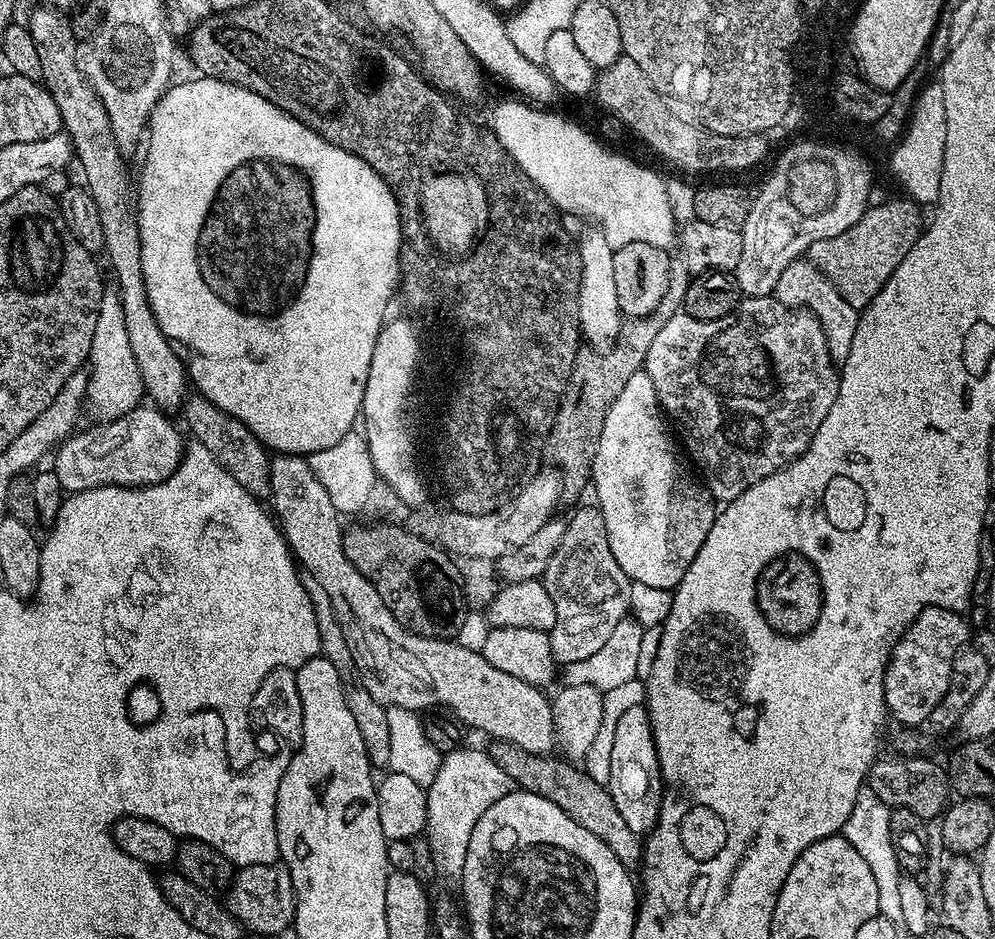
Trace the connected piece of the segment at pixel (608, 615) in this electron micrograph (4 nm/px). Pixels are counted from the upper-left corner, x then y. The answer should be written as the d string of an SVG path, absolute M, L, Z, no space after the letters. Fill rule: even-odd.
M577 507L577 512L567 517L566 534L562 534L562 542L558 542L542 577L556 611L556 621L548 633L549 644L554 660L561 665L590 658L606 643L614 626L629 615L632 581L610 554L606 522L599 507L591 507Z

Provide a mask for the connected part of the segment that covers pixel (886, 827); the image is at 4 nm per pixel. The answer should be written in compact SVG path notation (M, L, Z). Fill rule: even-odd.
M862 790L854 802L854 810L850 810L850 818L846 818L842 834L862 854L866 866L874 873L874 882L878 885L879 915L888 917L889 920L900 920L902 914L901 897L898 884L902 877L902 869L896 857L896 846L890 830L890 818L892 813L888 806L884 805L869 790Z

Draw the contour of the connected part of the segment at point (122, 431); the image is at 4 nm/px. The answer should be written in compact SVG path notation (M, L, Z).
M141 406L122 413L116 420L107 421L100 437L93 444L88 432L77 431L69 435L54 452L54 471L61 489L71 494L98 488L102 484L143 486L157 484L167 476L174 475L180 467L180 458L186 444L185 441L180 441L179 430L167 418L169 417L155 406Z

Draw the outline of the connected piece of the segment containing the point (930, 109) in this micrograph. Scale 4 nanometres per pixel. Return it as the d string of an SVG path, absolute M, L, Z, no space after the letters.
M939 82L921 87L912 104L903 136L895 141L892 172L900 179L907 195L921 206L935 205L942 190L942 158L946 154L946 102Z

